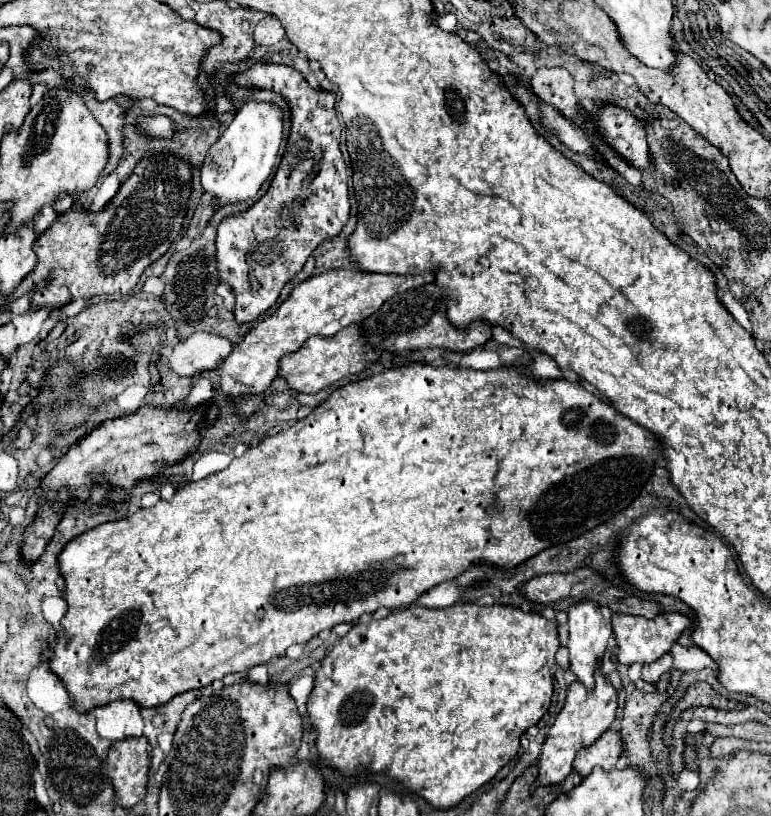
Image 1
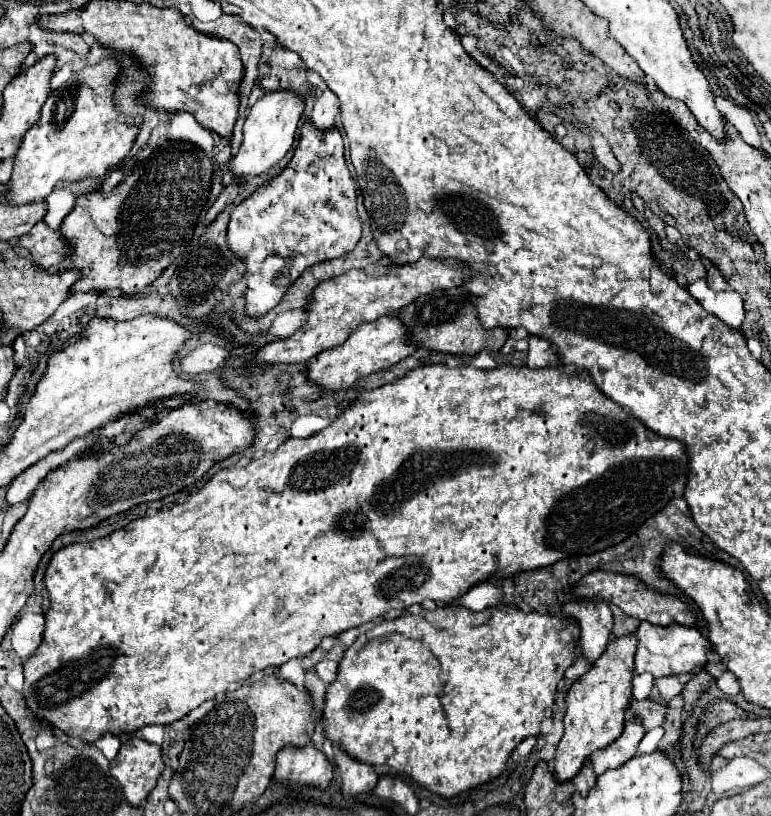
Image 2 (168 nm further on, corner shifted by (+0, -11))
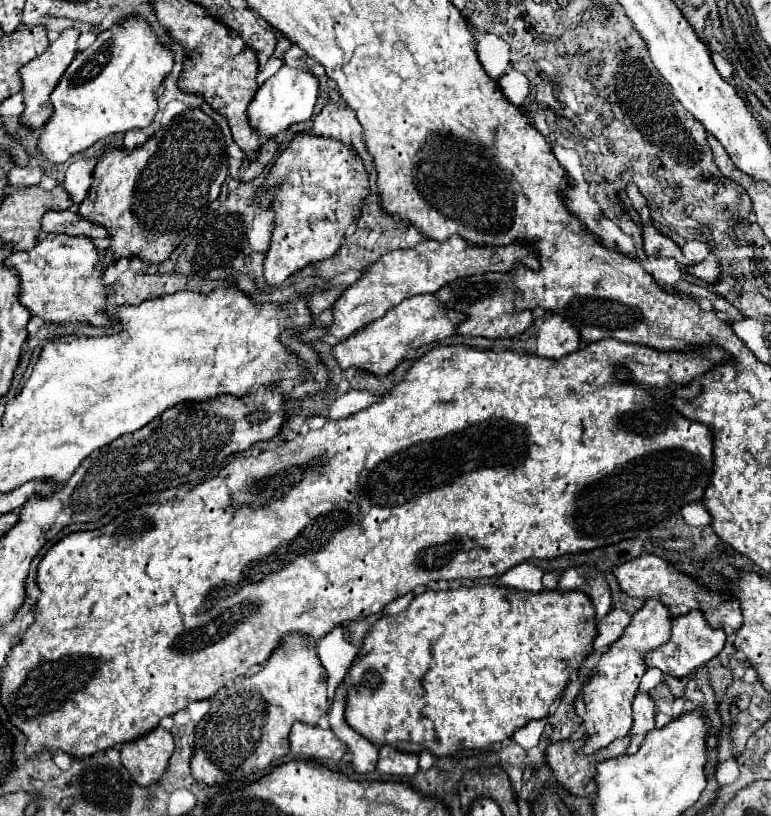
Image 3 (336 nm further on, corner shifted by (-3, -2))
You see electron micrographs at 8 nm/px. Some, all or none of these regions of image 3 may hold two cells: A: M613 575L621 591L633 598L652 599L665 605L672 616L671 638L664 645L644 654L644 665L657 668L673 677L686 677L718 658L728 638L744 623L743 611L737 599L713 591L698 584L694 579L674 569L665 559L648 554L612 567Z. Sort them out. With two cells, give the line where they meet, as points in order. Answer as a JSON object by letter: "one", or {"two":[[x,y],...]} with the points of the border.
{"A":{"two":[[672,618],[692,609],[698,610],[708,624],[713,628],[720,628],[728,637]]}}

